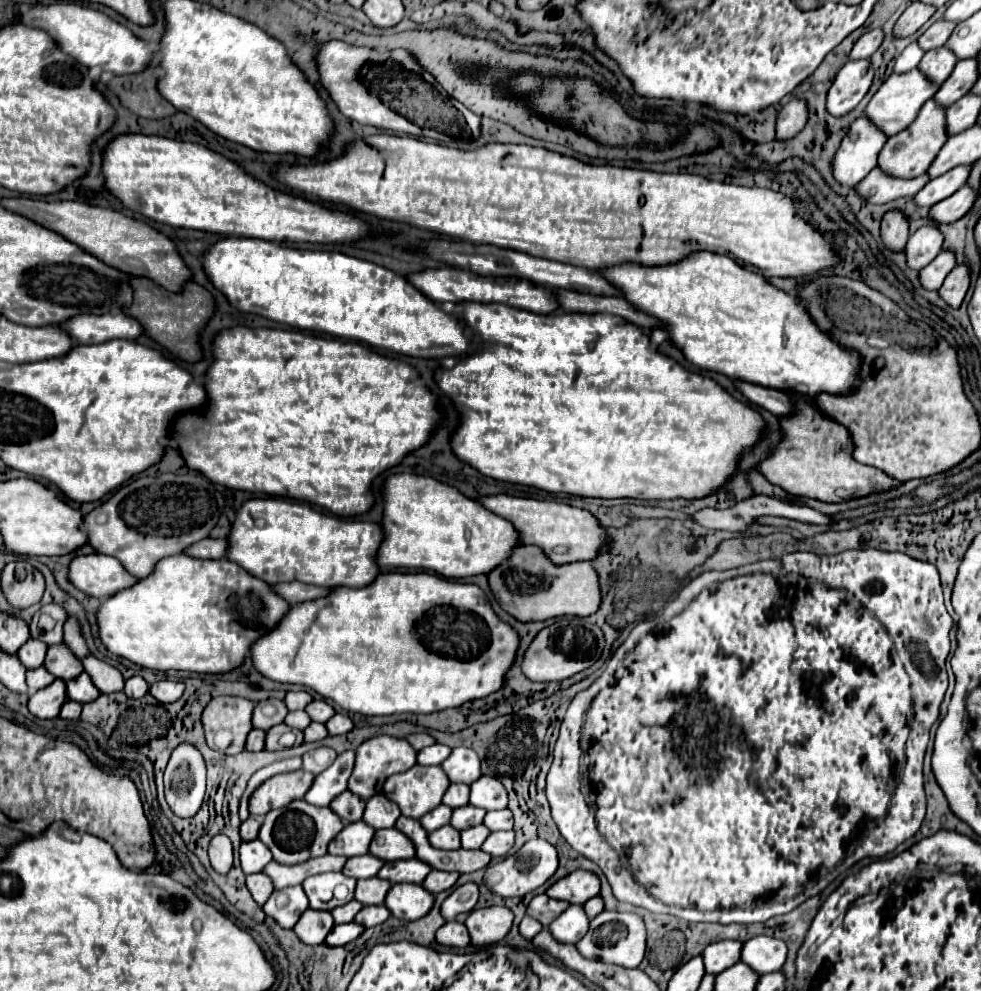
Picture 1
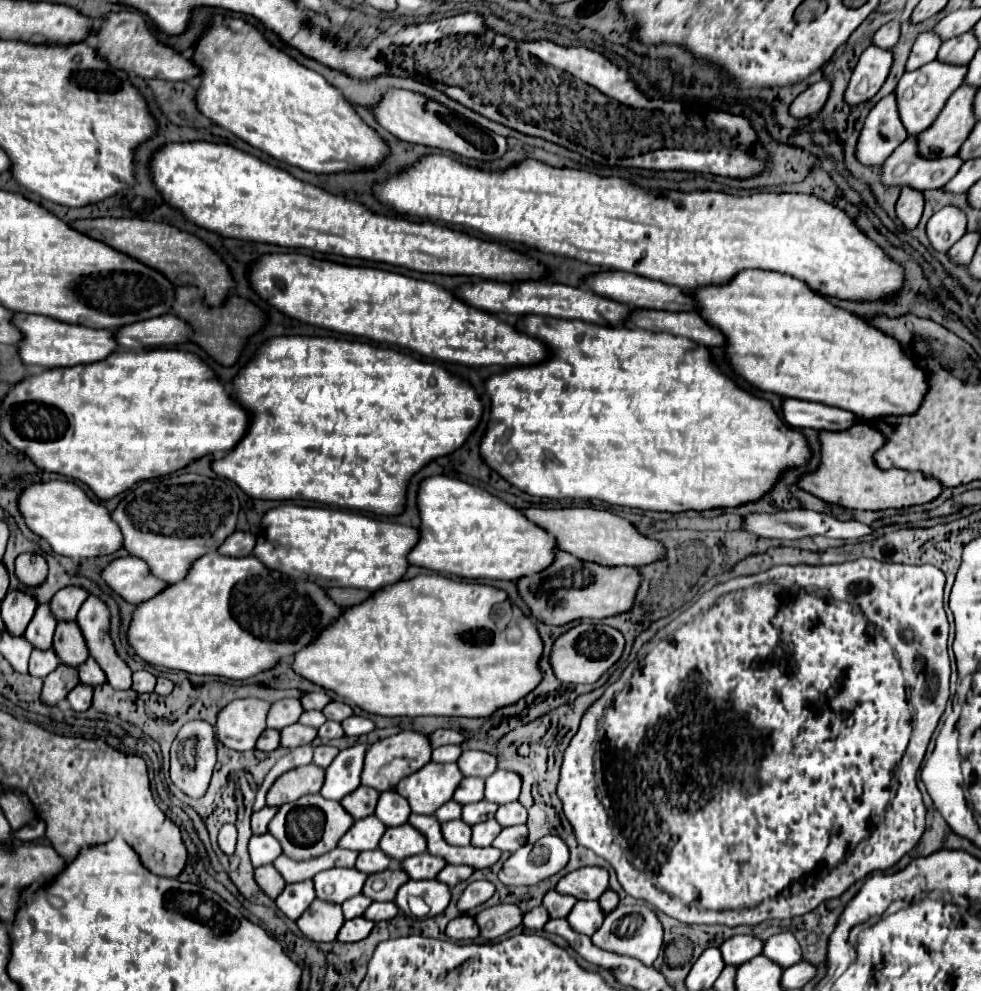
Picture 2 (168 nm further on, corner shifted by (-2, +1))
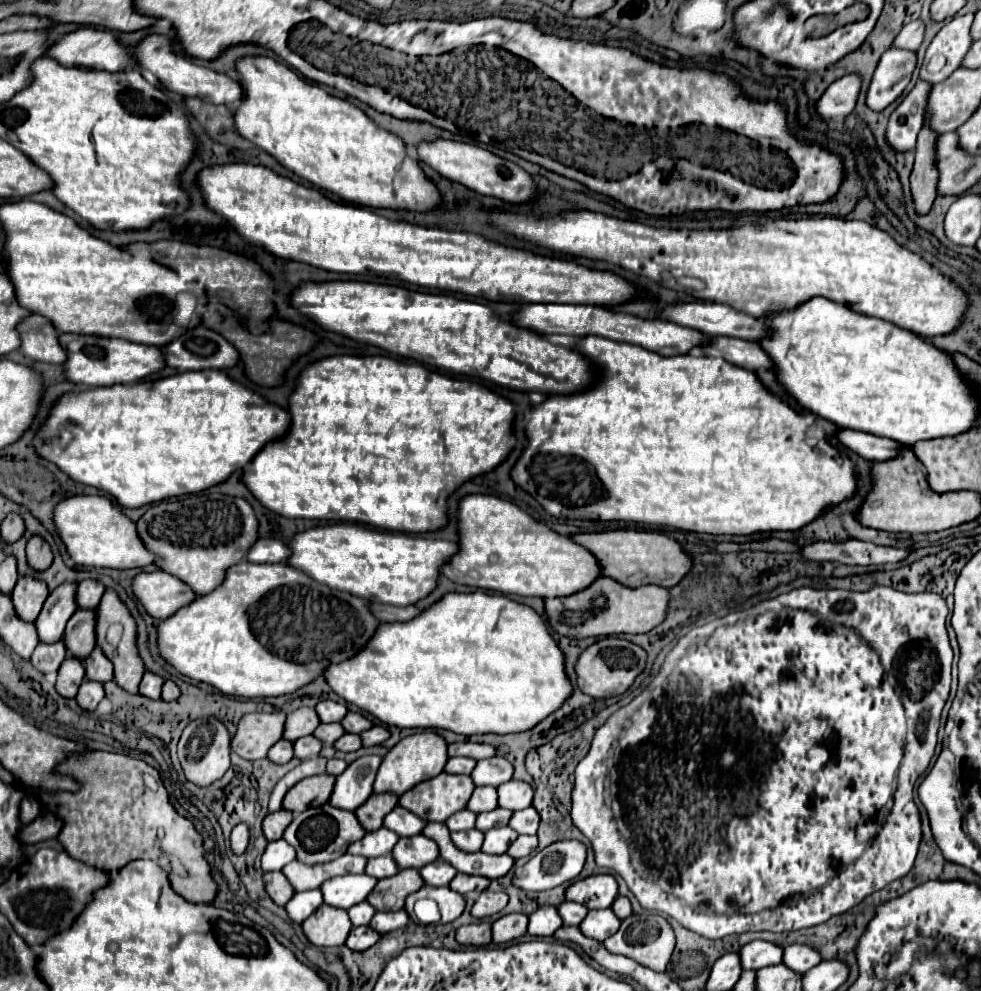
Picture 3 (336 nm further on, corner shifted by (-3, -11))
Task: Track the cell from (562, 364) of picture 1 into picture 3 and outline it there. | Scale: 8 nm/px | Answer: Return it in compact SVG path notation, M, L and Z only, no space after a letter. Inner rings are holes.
M586 336L578 350L596 366L602 376L590 390L570 396L550 396L546 402L532 406L528 412L528 444L522 452L520 460L512 468L512 480L530 492L546 512L556 518L570 520L626 520L626 522L644 522L658 526L674 526L686 532L702 532L702 534L734 534L734 536L750 536L762 532L794 532L814 522L818 516L826 512L826 508L838 506L840 502L852 498L858 490L858 474L854 462L848 454L842 454L836 446L830 444L824 428L818 426L818 418L798 414L786 398L770 392L758 380L758 376L746 368L736 368L726 360L716 360L708 356L660 356L656 352L648 352L646 348L634 344L620 344L600 336Z

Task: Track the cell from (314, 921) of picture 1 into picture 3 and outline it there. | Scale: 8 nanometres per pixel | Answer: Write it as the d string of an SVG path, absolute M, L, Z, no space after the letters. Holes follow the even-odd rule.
M322 904L312 916L304 920L302 928L308 940L316 946L342 946L348 932L352 930L352 922L346 910Z

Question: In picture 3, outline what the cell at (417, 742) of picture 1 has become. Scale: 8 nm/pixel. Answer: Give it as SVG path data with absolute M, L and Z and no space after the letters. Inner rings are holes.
M456 742L448 746L448 754L450 756L468 756L474 760L482 760L482 758L490 758L496 754L496 748L492 748L490 744L476 744L476 742Z

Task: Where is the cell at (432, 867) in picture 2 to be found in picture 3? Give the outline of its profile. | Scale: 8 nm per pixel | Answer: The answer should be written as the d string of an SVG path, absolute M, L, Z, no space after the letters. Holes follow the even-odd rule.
M438 858L432 864L424 866L420 870L420 874L428 886L448 886L452 882L452 878L458 874L458 870L452 868L448 862Z

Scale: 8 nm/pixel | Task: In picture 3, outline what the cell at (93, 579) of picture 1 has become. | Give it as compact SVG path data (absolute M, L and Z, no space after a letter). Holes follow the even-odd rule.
M162 570L138 574L132 588L148 614L160 620L166 620L180 608L188 606L190 600L198 598L198 594L188 588L188 584Z

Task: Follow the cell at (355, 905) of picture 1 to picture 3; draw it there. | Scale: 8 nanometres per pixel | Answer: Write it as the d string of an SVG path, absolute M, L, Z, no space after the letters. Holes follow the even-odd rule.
M360 902L352 908L348 908L348 914L350 914L350 920L354 926L362 926L362 924L370 924L372 916L376 914L376 908L372 908L368 902Z

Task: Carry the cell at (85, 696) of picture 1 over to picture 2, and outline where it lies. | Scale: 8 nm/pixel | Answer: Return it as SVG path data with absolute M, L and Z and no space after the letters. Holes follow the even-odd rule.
M89 658L85 664L81 664L79 668L79 680L81 680L81 684L87 684L87 686L101 686L101 684L105 684L105 674L103 674L103 670L99 668L99 664L93 660L93 658Z

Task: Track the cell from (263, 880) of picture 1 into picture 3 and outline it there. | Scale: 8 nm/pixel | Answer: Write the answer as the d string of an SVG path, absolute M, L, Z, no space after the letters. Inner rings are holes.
M268 872L264 874L264 884L270 898L278 906L286 906L286 902L294 896L294 888L288 884L288 878L282 872Z

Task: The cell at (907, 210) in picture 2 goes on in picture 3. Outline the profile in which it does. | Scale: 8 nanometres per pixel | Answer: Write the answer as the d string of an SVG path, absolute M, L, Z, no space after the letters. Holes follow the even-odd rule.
M928 124L922 126L918 134L916 144L916 164L910 176L914 206L920 214L926 214L932 208L934 198L938 196L936 184L938 184L938 168L936 168L936 142L938 134L928 128Z

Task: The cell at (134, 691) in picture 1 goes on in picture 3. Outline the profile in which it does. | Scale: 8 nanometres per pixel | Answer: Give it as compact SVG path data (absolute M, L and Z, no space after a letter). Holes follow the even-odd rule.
M146 672L144 678L142 678L142 682L140 682L140 694L156 700L156 698L160 698L162 684L164 684L164 678L162 676L158 676L154 672Z

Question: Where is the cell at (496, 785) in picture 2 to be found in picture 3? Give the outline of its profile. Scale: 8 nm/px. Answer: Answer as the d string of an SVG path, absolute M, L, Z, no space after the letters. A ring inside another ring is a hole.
M510 780L502 786L498 786L498 796L500 796L500 806L508 808L508 810L522 810L528 808L532 804L534 798L534 790L528 782L524 780Z

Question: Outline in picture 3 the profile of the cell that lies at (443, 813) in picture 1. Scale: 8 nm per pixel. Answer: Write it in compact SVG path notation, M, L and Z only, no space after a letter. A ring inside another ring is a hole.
M464 808L464 810L456 812L456 814L452 814L446 820L446 826L450 828L450 832L456 832L456 830L472 830L474 828L474 822L476 822L476 814Z

